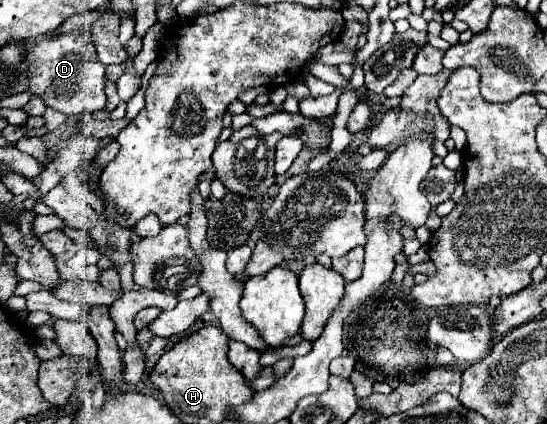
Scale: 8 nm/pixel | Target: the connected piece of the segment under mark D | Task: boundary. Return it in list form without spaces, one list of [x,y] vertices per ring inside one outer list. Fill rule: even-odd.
[[[80,30],[52,34],[38,40],[26,54],[30,64],[30,86],[28,92],[42,98],[42,102],[66,116],[78,116],[82,112],[102,110],[106,104],[104,94],[104,64],[96,58],[92,36]]]

